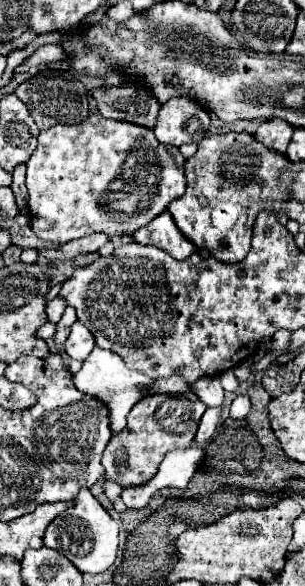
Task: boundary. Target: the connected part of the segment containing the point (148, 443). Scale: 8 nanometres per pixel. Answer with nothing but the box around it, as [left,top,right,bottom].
[103,395,205,487]

